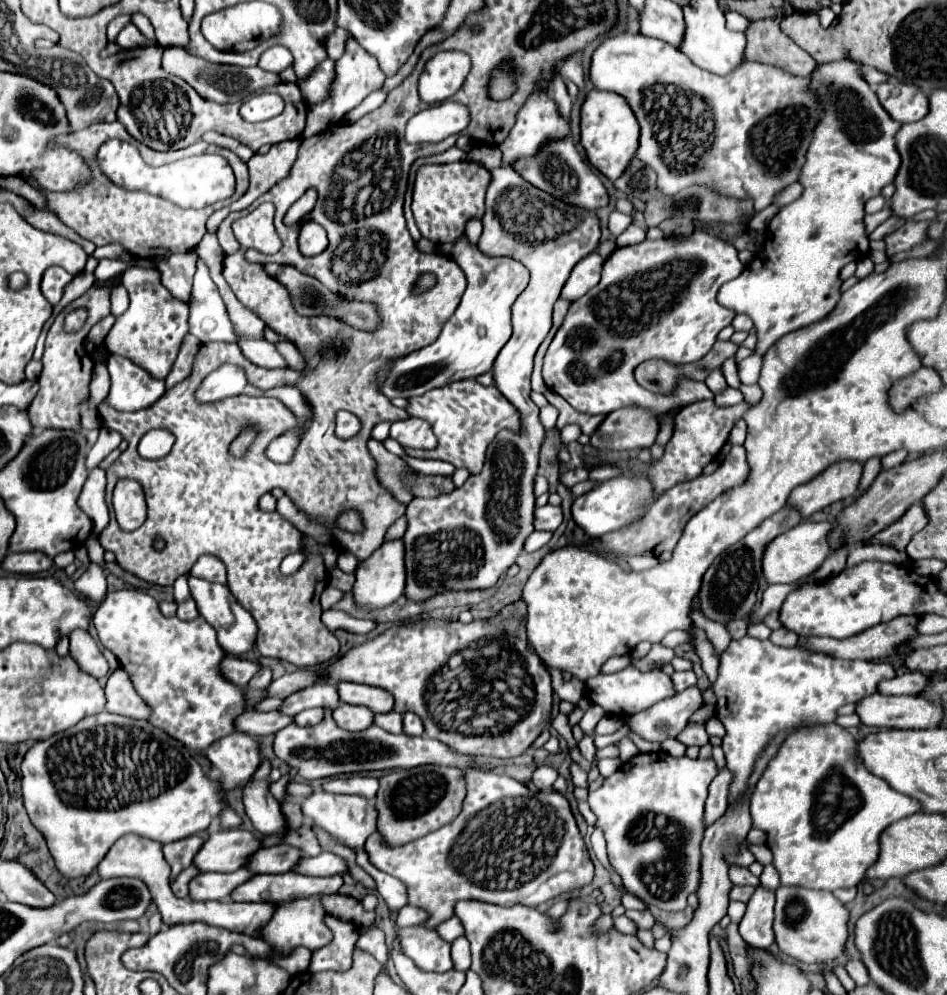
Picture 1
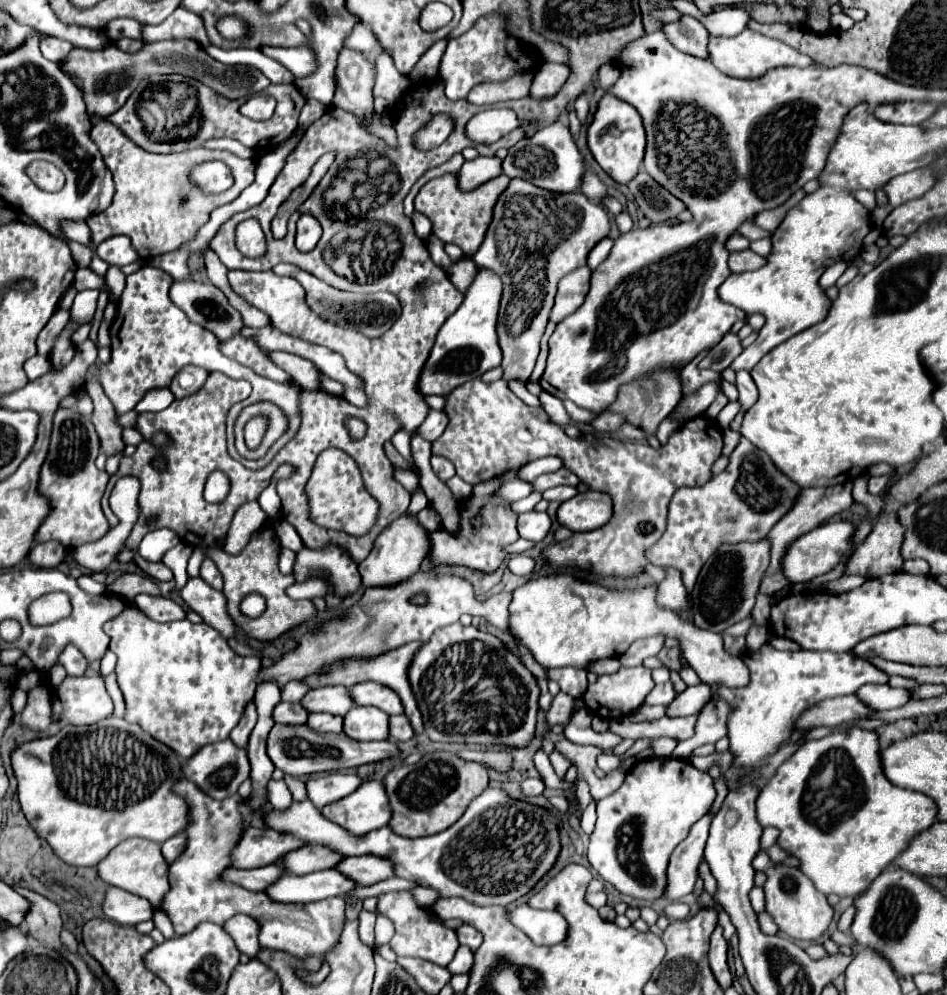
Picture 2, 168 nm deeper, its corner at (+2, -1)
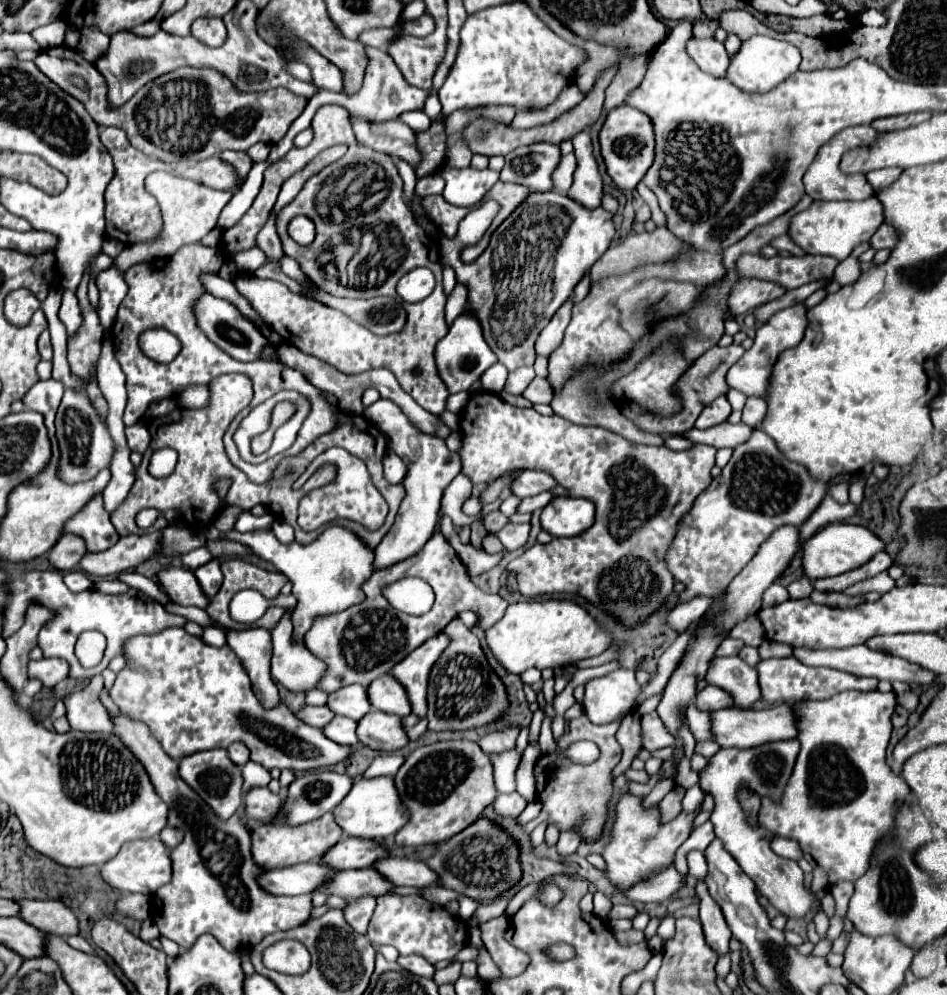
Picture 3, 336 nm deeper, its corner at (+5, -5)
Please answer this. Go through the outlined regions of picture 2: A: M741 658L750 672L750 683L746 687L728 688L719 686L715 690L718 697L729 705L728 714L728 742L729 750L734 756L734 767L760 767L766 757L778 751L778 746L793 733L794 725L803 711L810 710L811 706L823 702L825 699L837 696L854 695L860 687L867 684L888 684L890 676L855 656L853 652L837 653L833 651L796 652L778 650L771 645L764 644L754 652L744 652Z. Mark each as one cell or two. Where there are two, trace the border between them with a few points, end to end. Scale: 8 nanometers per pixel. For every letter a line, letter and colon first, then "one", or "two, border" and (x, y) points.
A: one

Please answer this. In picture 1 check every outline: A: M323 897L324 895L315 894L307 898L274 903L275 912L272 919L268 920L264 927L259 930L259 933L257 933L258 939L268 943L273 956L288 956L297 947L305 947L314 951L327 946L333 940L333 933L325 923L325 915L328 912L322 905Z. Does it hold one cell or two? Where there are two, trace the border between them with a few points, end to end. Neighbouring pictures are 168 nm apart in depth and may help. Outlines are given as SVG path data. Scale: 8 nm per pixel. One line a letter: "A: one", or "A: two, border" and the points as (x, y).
A: one

